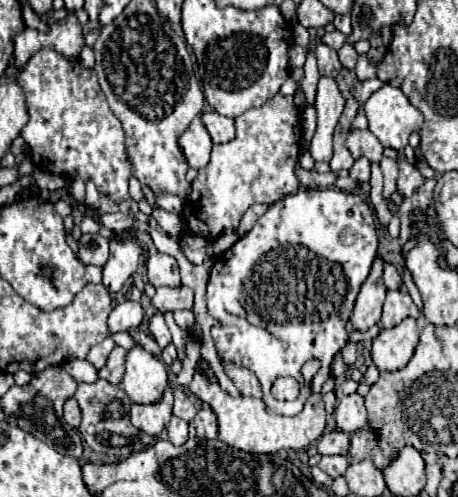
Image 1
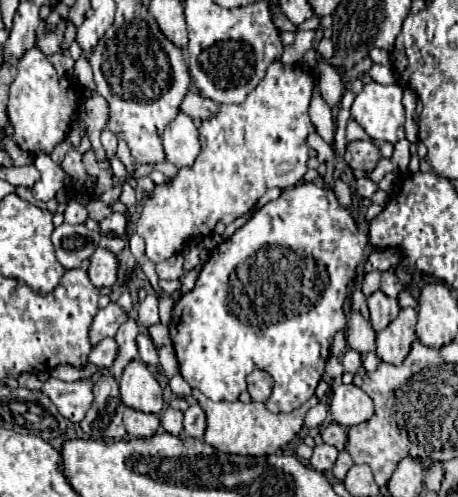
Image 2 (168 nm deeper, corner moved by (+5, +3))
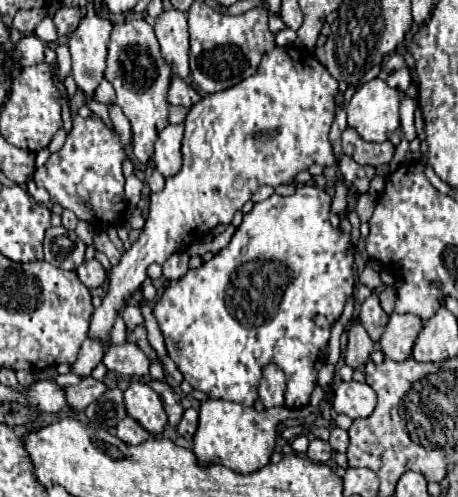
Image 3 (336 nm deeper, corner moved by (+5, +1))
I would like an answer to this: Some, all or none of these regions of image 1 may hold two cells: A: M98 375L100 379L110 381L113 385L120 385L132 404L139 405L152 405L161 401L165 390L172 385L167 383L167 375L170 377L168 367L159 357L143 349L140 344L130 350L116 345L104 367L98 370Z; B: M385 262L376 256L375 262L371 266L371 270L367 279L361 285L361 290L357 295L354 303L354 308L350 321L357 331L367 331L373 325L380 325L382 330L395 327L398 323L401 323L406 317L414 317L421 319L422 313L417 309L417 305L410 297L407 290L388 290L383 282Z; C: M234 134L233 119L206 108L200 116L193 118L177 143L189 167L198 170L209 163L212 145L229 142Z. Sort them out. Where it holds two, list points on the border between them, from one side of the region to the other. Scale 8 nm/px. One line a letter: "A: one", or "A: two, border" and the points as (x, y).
A: two, border (128, 350), (125, 356), (124, 372), (120, 384)
B: two, border (387, 289), (381, 305), (379, 324)
C: two, border (200, 115), (201, 123), (213, 143)

